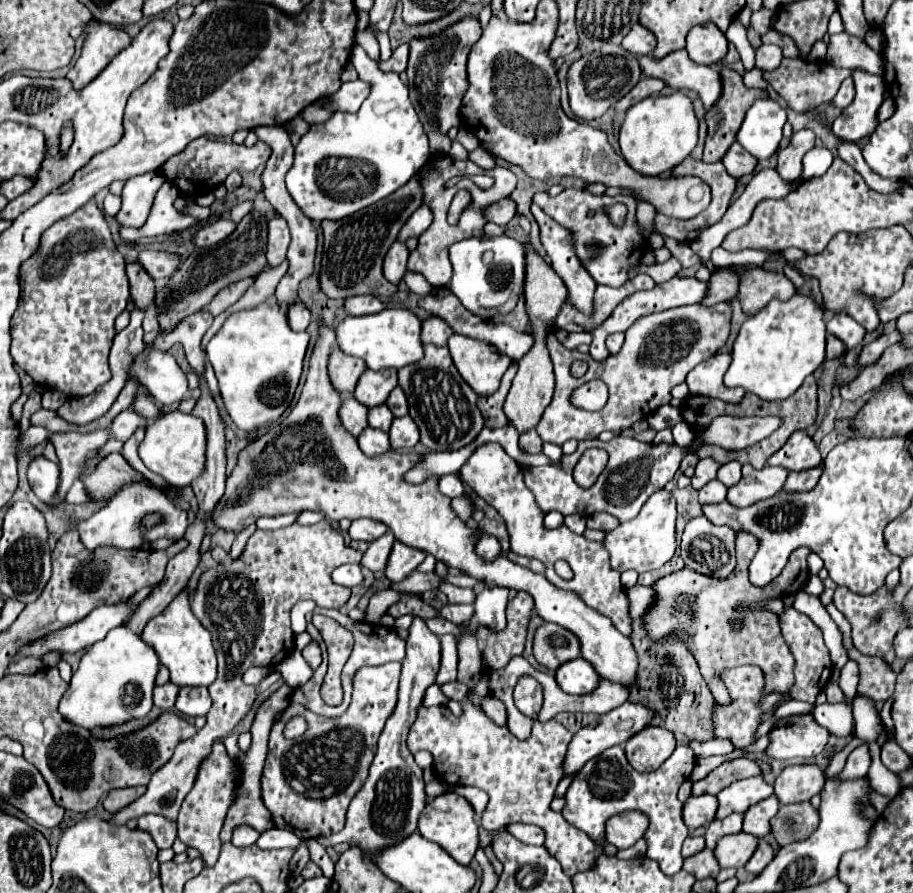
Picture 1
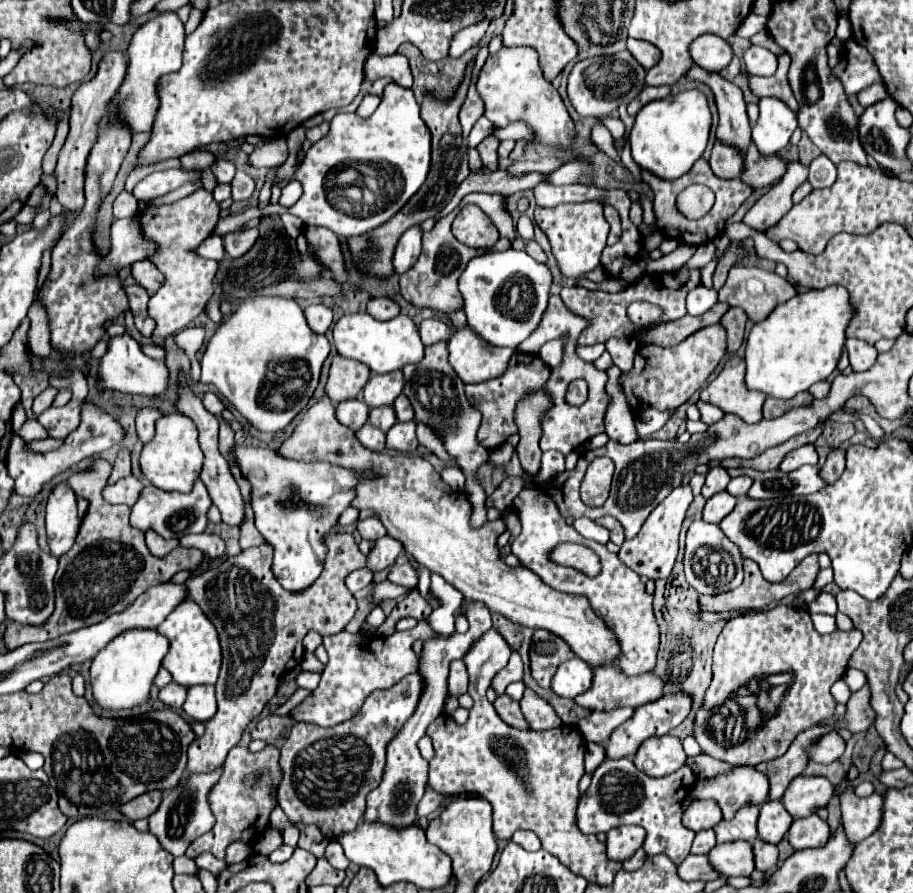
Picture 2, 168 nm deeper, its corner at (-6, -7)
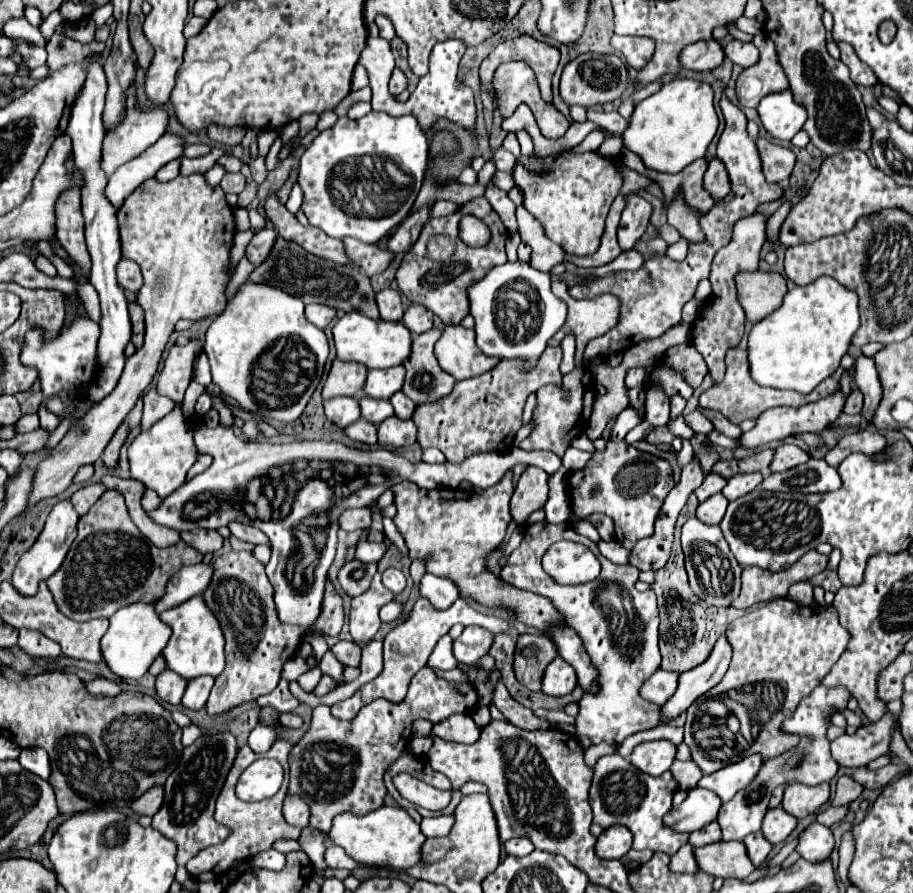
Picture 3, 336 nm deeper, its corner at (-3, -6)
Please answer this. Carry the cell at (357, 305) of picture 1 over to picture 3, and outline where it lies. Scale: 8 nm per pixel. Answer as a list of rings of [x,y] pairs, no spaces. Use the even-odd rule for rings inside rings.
[[[384,289],[376,295],[378,301],[378,309],[380,309],[380,317],[384,321],[402,321],[404,315],[404,307],[402,307],[402,299],[400,293],[394,289]]]

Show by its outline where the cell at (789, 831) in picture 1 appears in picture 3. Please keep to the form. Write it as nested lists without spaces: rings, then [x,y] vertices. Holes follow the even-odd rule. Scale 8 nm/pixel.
[[[812,823],[800,833],[800,843],[796,851],[810,863],[820,863],[830,859],[834,851],[832,831],[820,823]]]

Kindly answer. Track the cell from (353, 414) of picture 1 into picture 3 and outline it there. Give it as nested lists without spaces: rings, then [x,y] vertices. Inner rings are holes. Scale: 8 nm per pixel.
[[[336,397],[324,401],[324,411],[328,421],[332,421],[338,427],[348,427],[352,421],[360,419],[360,407],[354,397]]]

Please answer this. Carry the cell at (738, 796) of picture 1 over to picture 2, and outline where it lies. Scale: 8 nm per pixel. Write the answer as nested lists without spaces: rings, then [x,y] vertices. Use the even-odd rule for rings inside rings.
[[[739,766],[729,774],[707,780],[705,784],[697,782],[693,794],[697,798],[713,798],[723,812],[723,820],[731,820],[743,806],[761,806],[767,802],[769,780],[753,766]]]

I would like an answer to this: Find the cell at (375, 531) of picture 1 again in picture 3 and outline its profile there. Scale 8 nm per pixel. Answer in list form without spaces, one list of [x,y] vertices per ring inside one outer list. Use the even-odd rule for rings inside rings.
[[[346,509],[340,515],[340,529],[344,531],[358,531],[358,529],[368,529],[372,519],[370,519],[370,509]]]

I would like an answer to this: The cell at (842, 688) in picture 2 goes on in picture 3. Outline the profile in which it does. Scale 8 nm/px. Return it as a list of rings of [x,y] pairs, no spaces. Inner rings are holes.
[[[816,687],[808,697],[804,697],[804,701],[800,701],[800,705],[796,707],[796,711],[792,713],[792,717],[784,719],[782,723],[782,731],[784,733],[792,733],[800,737],[800,743],[788,751],[784,751],[778,757],[766,759],[758,771],[758,775],[752,779],[752,783],[738,791],[728,803],[722,805],[720,813],[718,813],[718,823],[722,827],[722,835],[724,841],[742,841],[748,833],[758,831],[764,819],[764,813],[768,809],[768,801],[770,795],[776,787],[780,785],[792,785],[792,783],[802,783],[802,785],[818,785],[824,781],[830,781],[836,771],[838,771],[838,763],[832,759],[830,753],[830,739],[826,737],[826,731],[830,727],[830,717],[836,711],[846,709],[848,703],[848,691],[846,689],[824,689],[824,687]]]

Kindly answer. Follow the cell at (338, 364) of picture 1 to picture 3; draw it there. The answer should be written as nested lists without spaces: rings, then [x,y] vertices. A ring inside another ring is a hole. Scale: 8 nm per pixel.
[[[334,359],[326,385],[322,389],[322,397],[324,399],[332,399],[338,395],[356,397],[366,383],[366,373],[368,369],[360,363],[346,363],[346,361]]]

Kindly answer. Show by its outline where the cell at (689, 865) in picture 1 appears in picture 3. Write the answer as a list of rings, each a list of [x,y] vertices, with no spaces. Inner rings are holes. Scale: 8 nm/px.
[[[690,843],[682,845],[676,851],[676,855],[670,857],[670,869],[676,871],[676,873],[696,873],[698,871],[698,865],[696,865],[696,859],[694,859]]]

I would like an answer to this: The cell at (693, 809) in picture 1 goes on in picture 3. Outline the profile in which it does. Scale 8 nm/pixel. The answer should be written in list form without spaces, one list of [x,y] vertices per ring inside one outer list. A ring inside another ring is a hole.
[[[694,787],[688,791],[680,807],[670,809],[664,815],[664,825],[678,833],[692,833],[712,823],[720,811],[720,797],[714,791]]]

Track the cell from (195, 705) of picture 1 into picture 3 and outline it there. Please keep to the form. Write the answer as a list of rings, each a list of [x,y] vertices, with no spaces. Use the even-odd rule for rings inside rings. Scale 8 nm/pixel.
[[[210,675],[190,679],[188,687],[186,687],[186,693],[182,697],[182,705],[188,707],[188,709],[202,709],[208,701],[212,685],[214,685],[214,679]]]

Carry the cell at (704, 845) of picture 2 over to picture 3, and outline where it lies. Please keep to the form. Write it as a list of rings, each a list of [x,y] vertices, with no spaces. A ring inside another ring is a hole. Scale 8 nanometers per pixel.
[[[712,821],[706,827],[702,827],[700,831],[690,833],[690,843],[694,847],[702,847],[702,845],[708,845],[708,843],[716,843],[720,839],[722,839],[722,831],[720,831],[718,821]]]

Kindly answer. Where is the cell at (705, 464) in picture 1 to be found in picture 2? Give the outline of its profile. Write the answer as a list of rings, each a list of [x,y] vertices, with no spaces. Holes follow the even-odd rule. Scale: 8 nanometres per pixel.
[[[711,466],[709,472],[707,472],[707,480],[705,480],[705,484],[703,484],[703,492],[701,492],[701,494],[703,494],[705,498],[711,498],[713,494],[725,490],[729,480],[731,480],[731,476],[727,474],[725,468],[721,468],[721,466]]]

